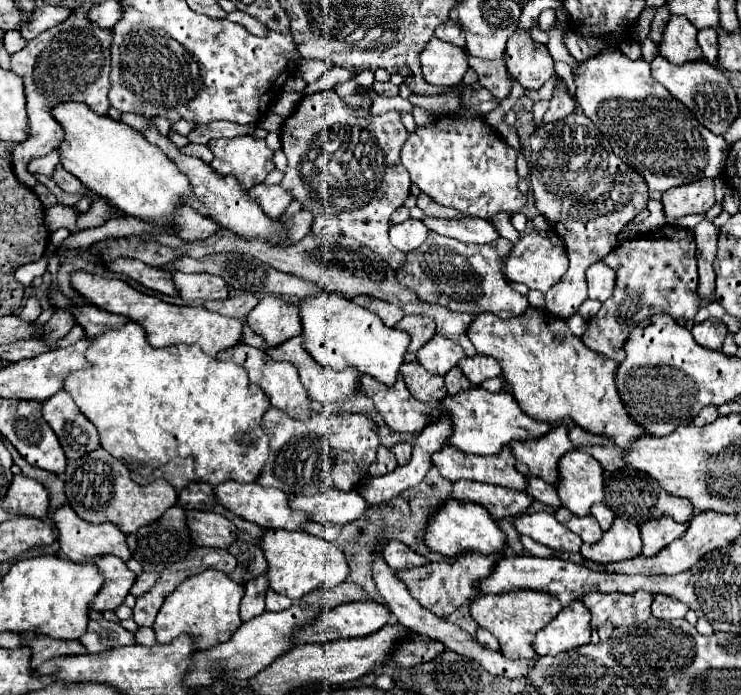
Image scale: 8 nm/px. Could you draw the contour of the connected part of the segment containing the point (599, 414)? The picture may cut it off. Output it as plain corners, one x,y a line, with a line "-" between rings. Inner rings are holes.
529,307
523,315
511,317
511,319
499,319
491,313
479,313
471,321
467,335
479,355
489,355
499,361
503,369
503,377
509,383
519,407
533,419
549,421
549,423
555,423
561,419
573,419
579,427
595,435
605,435
613,439
625,451
631,447
635,439
645,435
637,423
631,423
631,417
627,415
627,411
623,411
623,403
615,387
615,371
619,363
603,355
597,355
595,351
585,347
583,341
569,331
567,323
551,315
549,311

